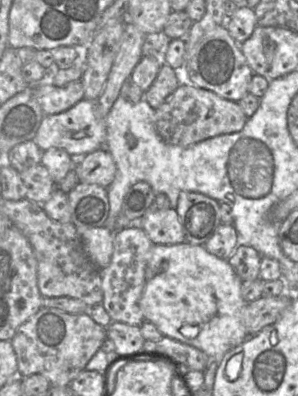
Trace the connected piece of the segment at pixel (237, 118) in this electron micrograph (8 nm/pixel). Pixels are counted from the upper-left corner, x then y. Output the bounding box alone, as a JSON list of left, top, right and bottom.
[155,81,247,147]

